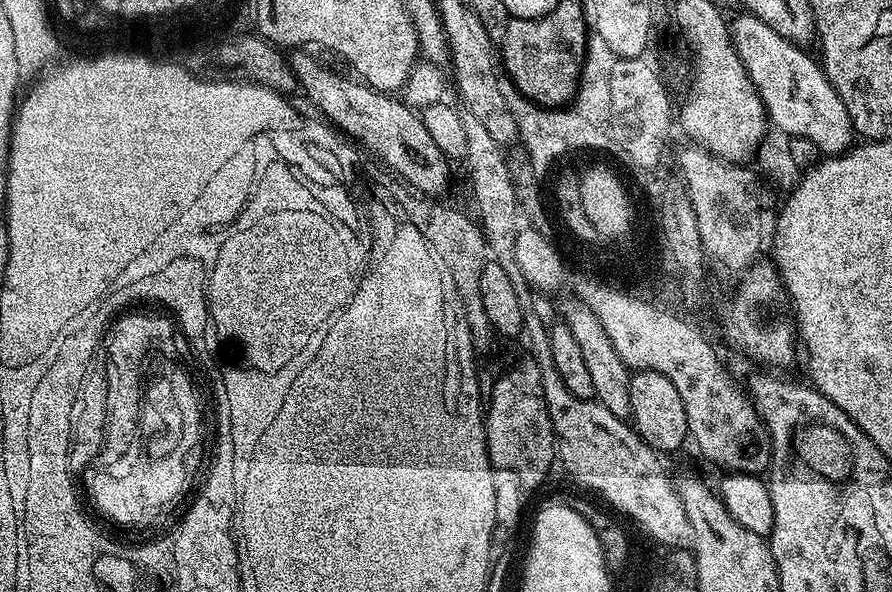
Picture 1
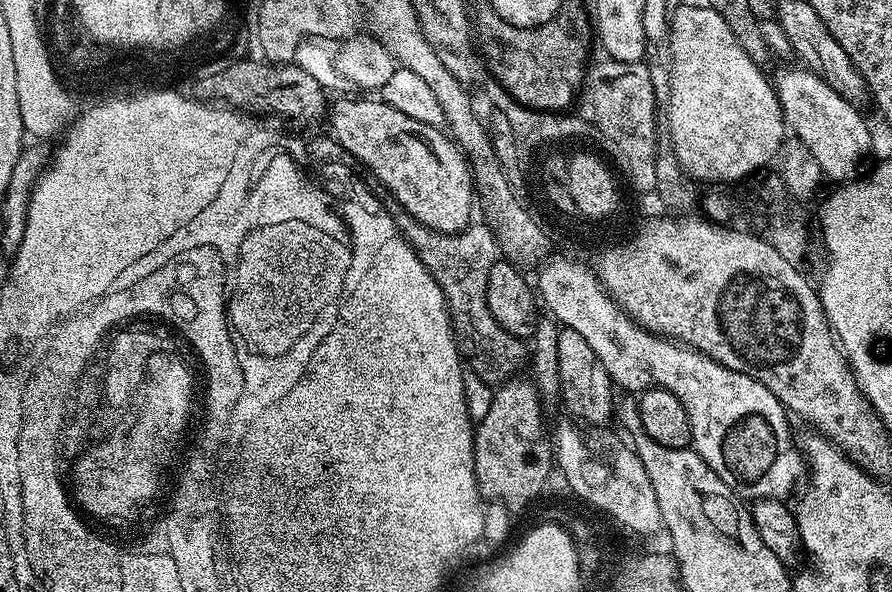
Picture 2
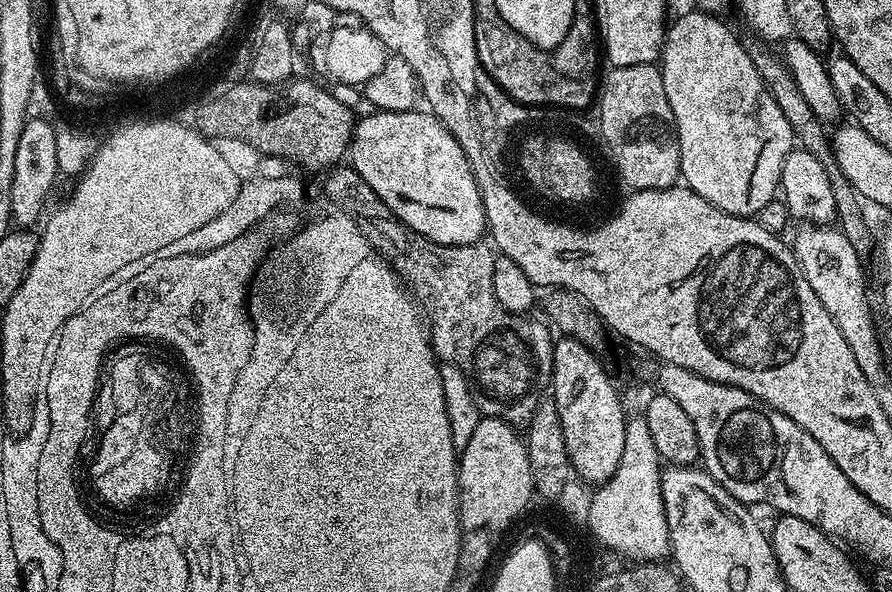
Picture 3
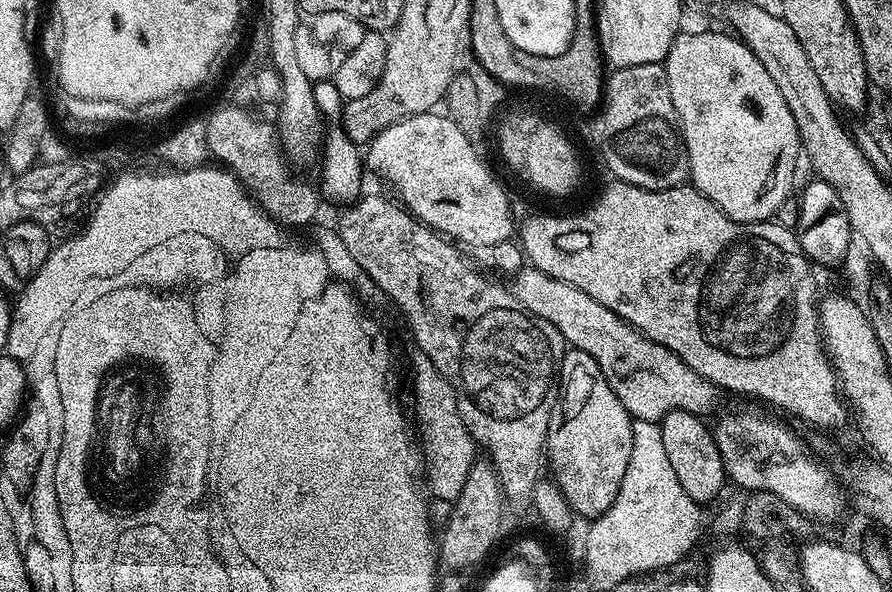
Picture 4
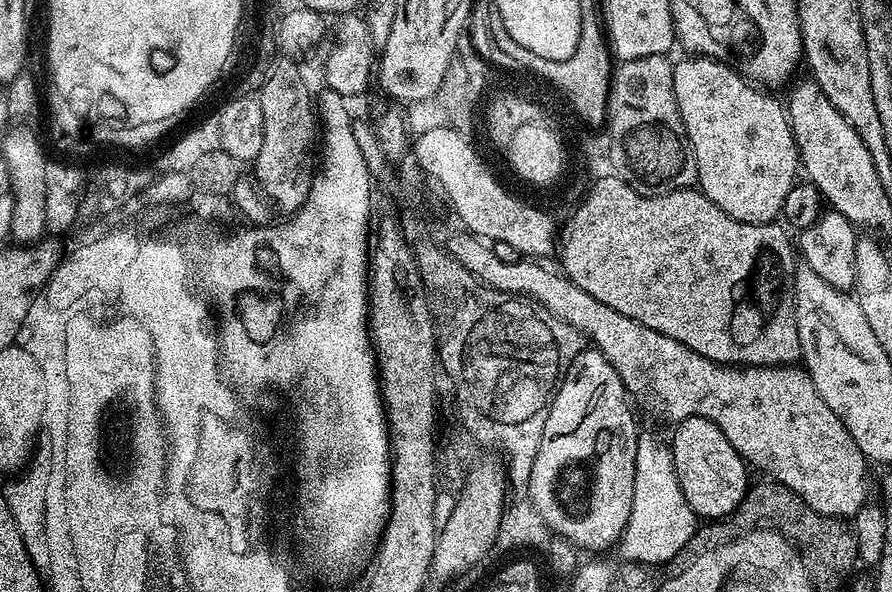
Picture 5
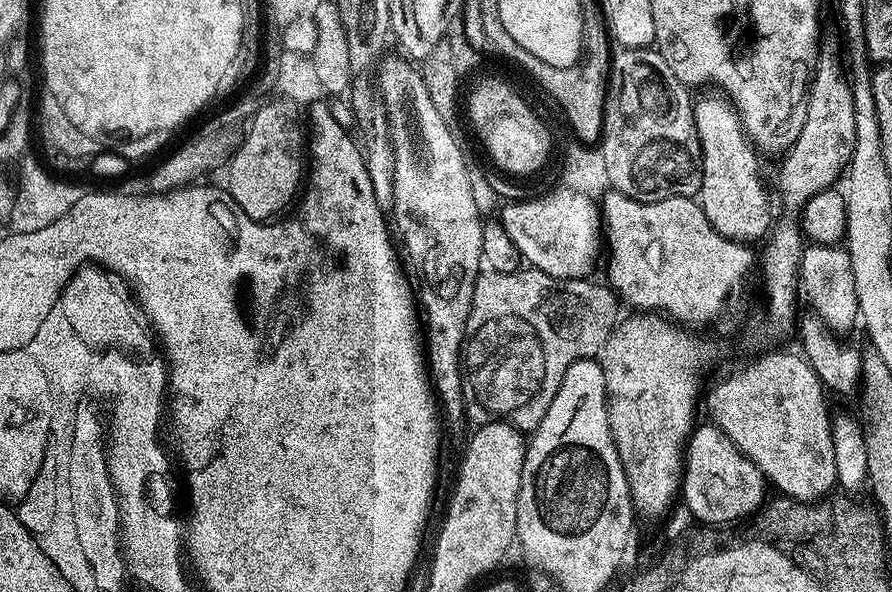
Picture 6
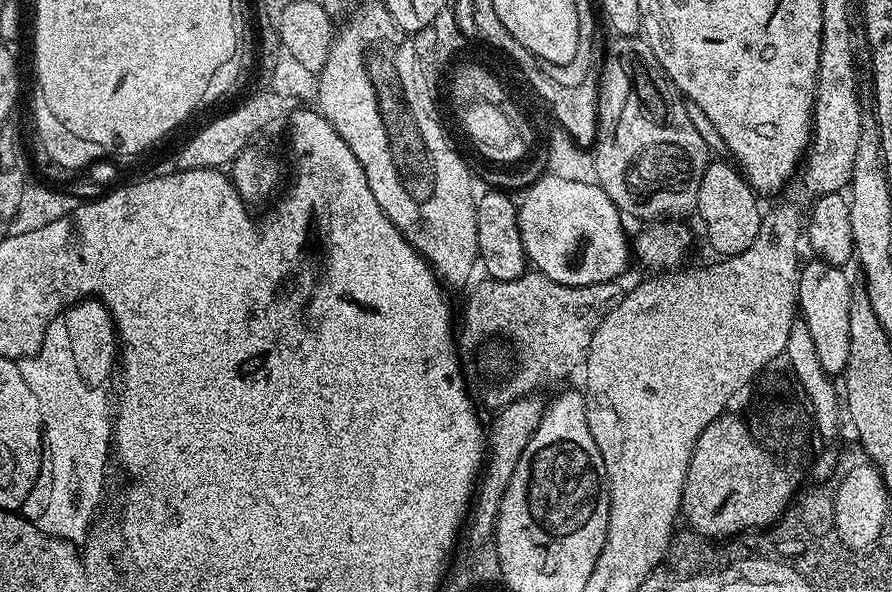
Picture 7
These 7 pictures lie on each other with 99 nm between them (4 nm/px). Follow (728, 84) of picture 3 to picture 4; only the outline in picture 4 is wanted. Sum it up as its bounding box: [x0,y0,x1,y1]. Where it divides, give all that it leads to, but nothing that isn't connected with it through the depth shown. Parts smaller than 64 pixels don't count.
[663,31,802,224]

